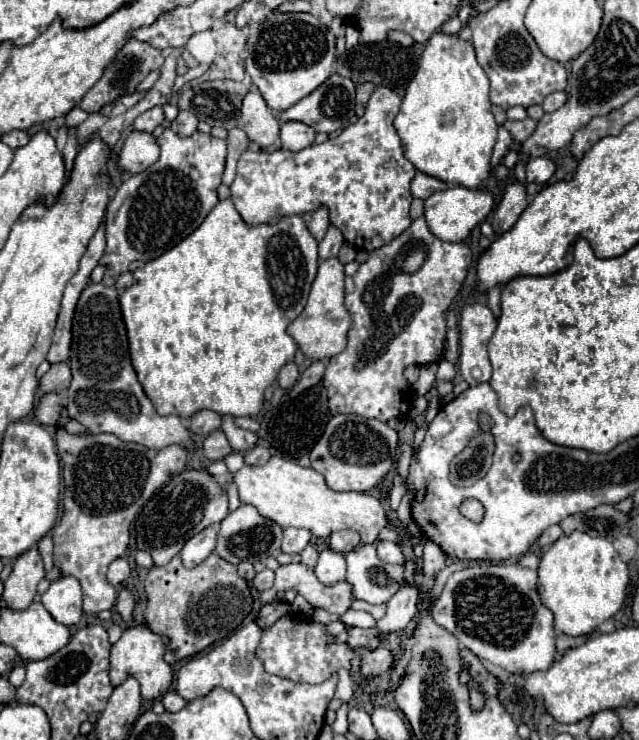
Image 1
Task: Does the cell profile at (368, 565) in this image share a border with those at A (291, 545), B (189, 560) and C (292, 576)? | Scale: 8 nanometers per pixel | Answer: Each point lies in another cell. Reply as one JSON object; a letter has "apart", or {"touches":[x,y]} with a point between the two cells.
{"A":"apart","B":"apart","C":{"touches":[349,587]}}

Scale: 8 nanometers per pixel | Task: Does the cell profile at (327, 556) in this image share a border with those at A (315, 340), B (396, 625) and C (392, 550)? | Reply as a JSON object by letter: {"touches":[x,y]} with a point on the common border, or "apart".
{"A":"apart","B":"apart","C":"apart"}

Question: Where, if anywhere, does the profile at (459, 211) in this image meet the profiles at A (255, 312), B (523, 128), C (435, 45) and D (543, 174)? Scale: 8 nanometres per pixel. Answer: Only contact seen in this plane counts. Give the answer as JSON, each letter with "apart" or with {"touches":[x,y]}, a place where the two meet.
{"A":"apart","B":"apart","C":{"touches":[464,186]},"D":"apart"}

